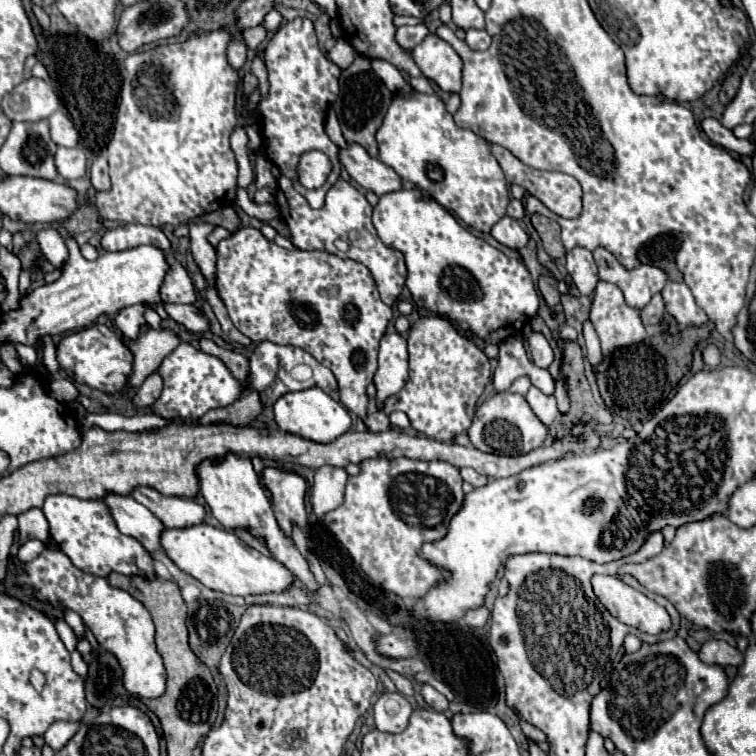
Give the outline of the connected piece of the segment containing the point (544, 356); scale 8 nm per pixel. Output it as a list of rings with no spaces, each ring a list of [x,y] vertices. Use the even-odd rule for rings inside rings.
[[[536,331],[524,333],[522,337],[524,337],[524,341],[528,343],[528,347],[530,347],[530,351],[532,351],[532,361],[534,361],[534,365],[538,365],[538,367],[542,367],[542,369],[548,369],[550,363],[554,361],[554,351],[552,351],[550,343],[546,341],[546,337],[544,337],[542,333],[536,333]]]

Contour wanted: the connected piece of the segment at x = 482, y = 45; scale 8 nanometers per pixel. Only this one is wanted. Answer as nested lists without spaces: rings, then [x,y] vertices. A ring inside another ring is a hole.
[[[468,29],[466,31],[466,45],[470,47],[470,49],[476,49],[476,51],[486,51],[488,47],[490,47],[490,43],[492,43],[492,39],[488,37],[488,33],[482,29]]]

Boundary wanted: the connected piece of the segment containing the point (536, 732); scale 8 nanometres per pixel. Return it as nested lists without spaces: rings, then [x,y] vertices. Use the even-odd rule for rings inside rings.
[[[520,717],[520,727],[522,727],[524,735],[526,735],[530,741],[534,741],[534,743],[542,743],[542,741],[546,741],[546,735],[544,735],[538,727],[534,727],[534,725],[526,723],[522,717]]]

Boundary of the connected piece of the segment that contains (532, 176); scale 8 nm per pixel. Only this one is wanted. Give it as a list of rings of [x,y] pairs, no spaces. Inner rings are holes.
[[[492,145],[492,155],[500,163],[508,183],[516,183],[516,185],[524,187],[530,195],[538,197],[552,213],[556,213],[560,217],[578,217],[580,215],[580,211],[582,211],[582,189],[574,177],[570,177],[566,173],[556,173],[556,171],[532,169],[532,167],[524,165],[522,161],[518,161],[516,157],[512,157],[512,153],[508,153],[508,149],[504,149],[500,145]]]

